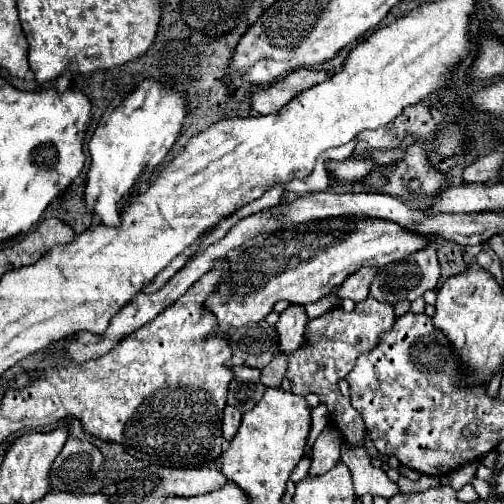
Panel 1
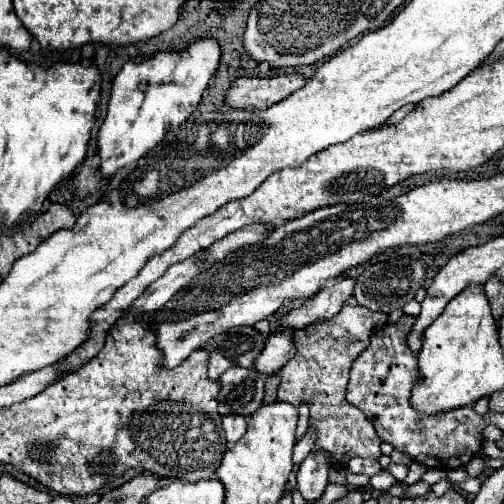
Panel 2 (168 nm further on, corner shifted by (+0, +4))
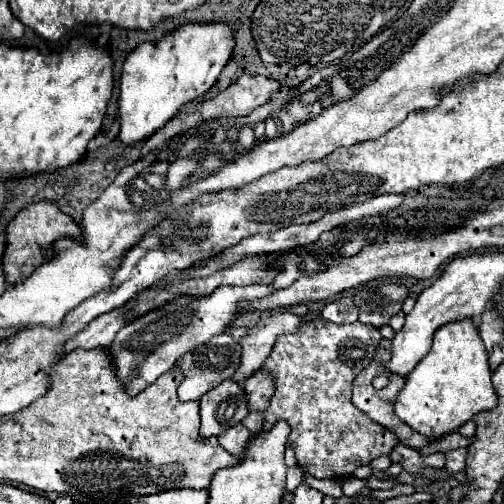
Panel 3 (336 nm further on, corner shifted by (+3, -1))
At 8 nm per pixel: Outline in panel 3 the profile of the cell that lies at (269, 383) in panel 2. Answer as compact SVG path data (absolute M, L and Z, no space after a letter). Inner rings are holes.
M250 412L244 420L242 420L242 424L252 432L252 434L258 434L260 432L260 428L262 428L262 414L256 414L256 412Z

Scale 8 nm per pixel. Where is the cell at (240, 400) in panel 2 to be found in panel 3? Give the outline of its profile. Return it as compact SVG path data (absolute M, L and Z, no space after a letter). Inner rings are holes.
M224 380L220 386L206 392L200 400L200 436L218 436L220 432L238 424L248 412L244 388L234 380Z

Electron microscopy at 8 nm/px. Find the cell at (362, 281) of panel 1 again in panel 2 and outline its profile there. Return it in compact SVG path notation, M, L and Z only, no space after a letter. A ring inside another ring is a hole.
M343 277L335 279L333 285L321 289L311 299L305 299L303 303L285 311L277 321L277 329L281 329L281 327L305 329L317 321L331 319L351 297L353 287L355 287L353 279L343 279Z

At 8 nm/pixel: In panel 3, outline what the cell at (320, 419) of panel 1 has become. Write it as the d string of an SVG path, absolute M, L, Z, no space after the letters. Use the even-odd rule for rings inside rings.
M298 466L288 468L288 482L286 482L286 488L288 488L290 492L294 492L300 482L302 482L302 470L300 470Z

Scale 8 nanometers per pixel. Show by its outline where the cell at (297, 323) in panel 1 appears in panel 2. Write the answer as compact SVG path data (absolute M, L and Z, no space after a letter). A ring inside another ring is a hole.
M281 329L269 335L265 349L261 351L259 359L255 359L253 363L257 373L267 377L275 375L285 367L289 359L295 357L295 345L291 343L291 335L293 335L291 329Z

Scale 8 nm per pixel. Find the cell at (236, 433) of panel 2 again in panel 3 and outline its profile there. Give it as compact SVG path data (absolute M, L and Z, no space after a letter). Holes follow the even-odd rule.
M236 424L232 428L228 428L228 432L222 432L218 436L218 442L224 450L228 450L234 458L242 458L244 454L244 444L250 440L250 432L242 426L242 424Z

